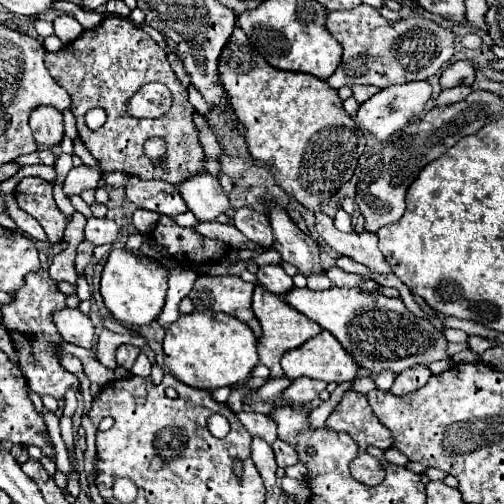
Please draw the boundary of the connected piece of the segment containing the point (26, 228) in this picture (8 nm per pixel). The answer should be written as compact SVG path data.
M7 198L5 202L7 202L7 214L17 222L17 226L19 226L21 232L25 232L29 238L33 238L33 240L37 240L37 242L43 242L43 244L47 244L47 246L57 246L57 244L51 244L51 242L49 242L45 230L37 224L37 220L35 220L33 216L29 216L29 214L23 212L23 210L17 210L17 200L15 200L15 198L13 198L13 200Z

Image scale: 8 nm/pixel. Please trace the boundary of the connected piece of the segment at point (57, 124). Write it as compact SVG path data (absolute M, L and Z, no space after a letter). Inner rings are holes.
M37 106L35 110L31 110L29 126L41 148L53 148L55 144L61 142L65 134L63 114L53 106Z

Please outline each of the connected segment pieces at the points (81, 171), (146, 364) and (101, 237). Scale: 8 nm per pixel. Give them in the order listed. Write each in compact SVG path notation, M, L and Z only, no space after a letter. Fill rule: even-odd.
M85 164L81 166L73 166L65 178L65 194L81 194L83 190L89 190L89 188L97 188L99 186L99 180L101 180L101 172L99 170L93 170Z
M141 354L140 356L135 361L130 372L133 375L138 375L138 376L142 376L142 377L149 377L151 375L152 364L146 355ZM140 356L145 357L145 359L141 360Z
M87 218L87 226L85 226L85 236L89 242L93 242L95 246L99 244L107 244L107 242L115 242L119 234L119 226L109 220L109 218Z

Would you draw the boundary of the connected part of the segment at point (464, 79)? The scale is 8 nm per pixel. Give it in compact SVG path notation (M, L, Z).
M455 62L447 66L439 78L441 88L455 88L455 86L471 86L475 80L475 68L469 62Z

